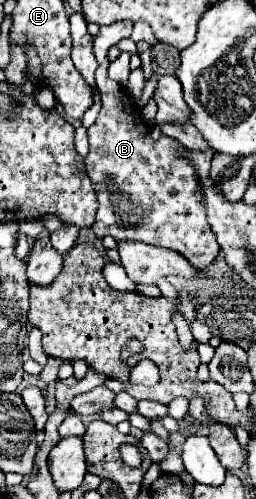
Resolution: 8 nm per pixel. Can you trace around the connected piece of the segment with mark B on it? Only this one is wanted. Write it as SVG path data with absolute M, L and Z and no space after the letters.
M115 22L101 26L99 34L93 38L93 50L99 62L95 80L103 104L95 124L87 128L89 154L85 168L99 202L93 232L97 238L113 236L117 242L133 240L175 250L203 270L217 258L221 248L207 222L205 196L201 194L197 170L185 154L187 148L165 134L153 140L141 110L135 108L129 94L107 76L107 50L121 38L129 38L131 30L131 22Z

